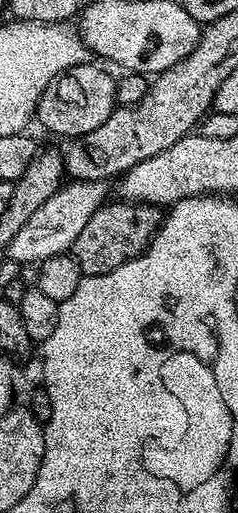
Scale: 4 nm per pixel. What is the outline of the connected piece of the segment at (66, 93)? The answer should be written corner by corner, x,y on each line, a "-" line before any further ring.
86,62
68,68
50,82
37,103
36,123
41,123
47,131
54,132
57,136
72,138
85,136
95,130
95,126
103,126
103,122
107,122
117,104
117,80
111,73
104,72
100,63
93,63
97,62

